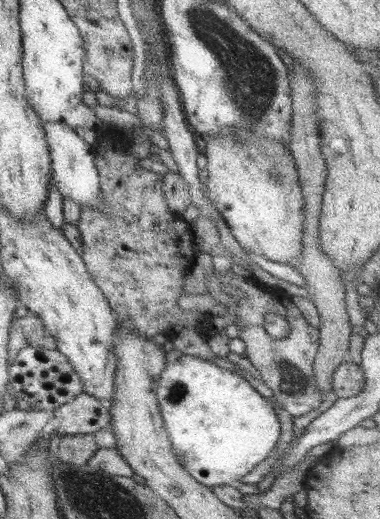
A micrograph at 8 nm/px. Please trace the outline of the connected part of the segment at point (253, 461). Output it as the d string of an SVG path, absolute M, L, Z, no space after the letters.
M198 356L167 361L156 398L178 462L207 487L234 485L264 462L280 440L280 421L271 402L234 371Z

